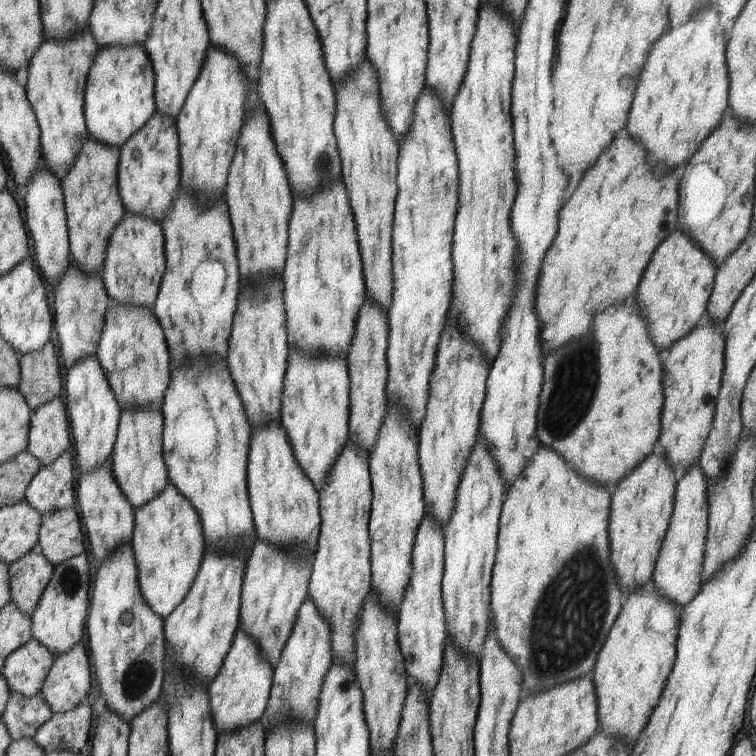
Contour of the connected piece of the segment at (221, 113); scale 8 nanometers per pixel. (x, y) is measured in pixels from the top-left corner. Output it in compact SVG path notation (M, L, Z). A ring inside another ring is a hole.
M209 46L207 58L196 86L177 119L177 129L181 142L181 184L193 188L195 194L213 198L225 194L229 172L233 165L241 128L245 123L247 100L249 100L251 78L243 72L241 62L217 48Z

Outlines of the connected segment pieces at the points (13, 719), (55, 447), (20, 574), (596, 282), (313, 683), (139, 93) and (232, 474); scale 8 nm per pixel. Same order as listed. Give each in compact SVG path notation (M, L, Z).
M12 692L8 706L2 720L7 724L13 740L21 738L34 738L54 713L45 702L42 694L23 696L19 692Z
M64 397L55 398L32 414L28 452L39 458L43 466L51 466L71 448L69 414L64 400Z
M36 547L21 560L9 565L12 602L25 614L32 616L39 606L45 588L56 574L56 565Z
M627 132L621 134L621 138L605 150L605 154L601 154L601 162L597 162L597 166L593 166L583 180L585 182L581 182L577 194L573 194L561 210L557 240L549 248L541 266L537 286L537 318L541 322L545 355L577 338L589 336L593 330L593 316L597 312L603 312L611 304L621 304L627 296L631 296L649 262L649 256L657 244L675 230L675 178L673 174L653 178L643 150L629 138Z
M309 594L299 610L291 638L285 644L283 656L275 669L269 706L267 706L265 717L261 720L267 728L267 734L269 730L277 728L285 718L303 720L307 724L315 723L323 682L331 670L333 660L333 628L329 626L317 602Z
M141 44L100 48L85 88L84 114L88 135L109 146L123 147L156 112L156 75L148 51Z
M197 358L185 366L173 366L162 410L168 479L199 512L206 548L225 550L227 554L250 554L257 539L248 490L252 427L225 360L215 366L215 362Z

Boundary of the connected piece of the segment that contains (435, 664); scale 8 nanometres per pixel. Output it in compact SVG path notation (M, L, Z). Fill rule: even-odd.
M429 512L421 522L415 548L413 548L413 575L403 604L399 606L399 643L405 656L408 678L414 685L419 684L429 696L441 680L441 670L445 663L445 642L448 638L447 614L443 599L445 576L445 529Z

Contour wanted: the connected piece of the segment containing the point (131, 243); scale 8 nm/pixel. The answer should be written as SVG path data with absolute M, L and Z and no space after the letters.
M126 211L123 222L117 224L115 232L109 238L105 266L103 266L102 278L112 299L111 303L154 308L165 275L165 254L166 244L162 223Z

